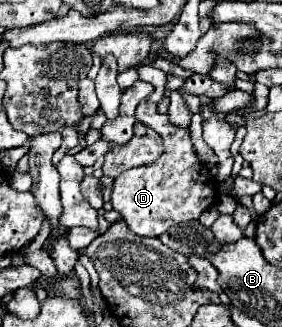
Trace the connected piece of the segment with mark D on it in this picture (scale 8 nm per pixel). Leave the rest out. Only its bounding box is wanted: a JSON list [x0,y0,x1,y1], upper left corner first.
[111,100,217,236]

